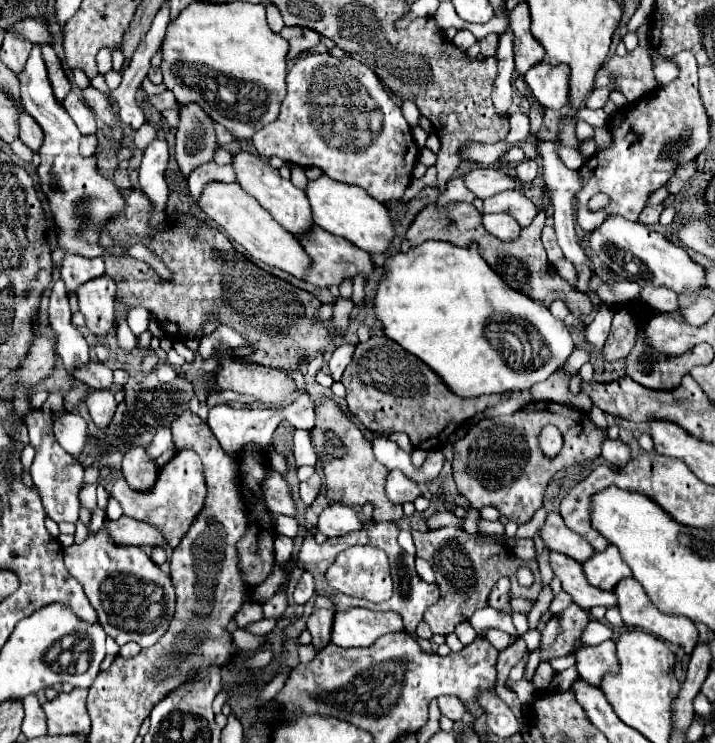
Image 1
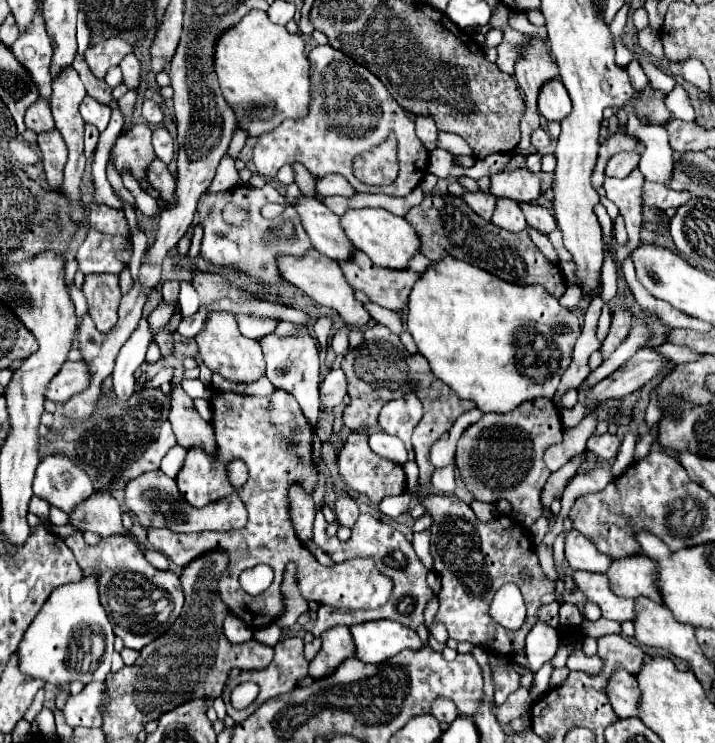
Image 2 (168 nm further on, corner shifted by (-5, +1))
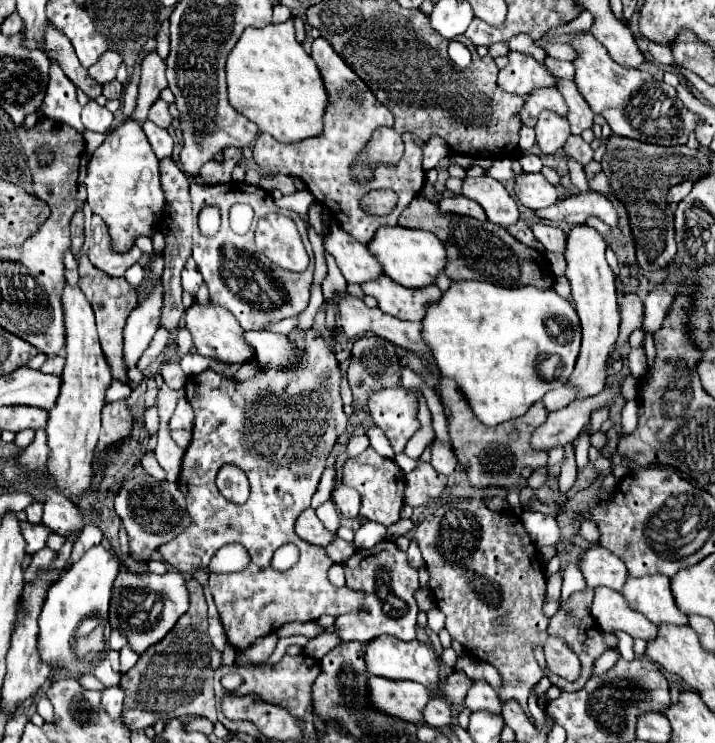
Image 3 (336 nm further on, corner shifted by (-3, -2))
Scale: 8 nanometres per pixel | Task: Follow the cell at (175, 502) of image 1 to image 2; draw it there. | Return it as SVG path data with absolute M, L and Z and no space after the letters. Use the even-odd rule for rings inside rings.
M276 389L268 397L250 397L250 395L214 391L210 405L212 405L212 427L216 435L216 455L210 455L198 447L190 449L184 467L176 477L176 483L180 493L192 507L204 507L234 491L226 475L226 465L232 459L240 457L250 469L248 483L238 491L240 499L248 509L248 525L240 531L226 531L226 533L202 531L190 535L176 535L168 529L152 529L148 531L150 545L156 551L164 553L178 567L186 567L188 563L210 551L228 553L228 569L220 575L218 595L226 603L228 611L240 621L244 621L252 631L272 625L284 613L286 605L280 587L286 563L290 561L296 565L298 589L300 595L306 599L306 603L314 601L318 605L348 611L376 609L384 605L388 601L388 595L392 593L392 583L388 583L388 579L384 579L384 575L376 571L372 559L350 559L348 563L324 567L316 561L316 557L308 551L308 547L300 543L300 539L294 533L294 527L290 523L288 489L292 483L298 483L306 493L312 493L318 485L318 469L312 461L312 433L318 429L318 425L308 423L298 401L282 389ZM260 563L270 565L276 575L272 585L264 593L252 597L240 587L238 577L244 569L256 567Z

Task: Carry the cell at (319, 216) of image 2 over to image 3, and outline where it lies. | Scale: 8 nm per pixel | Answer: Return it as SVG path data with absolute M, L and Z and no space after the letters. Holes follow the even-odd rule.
M332 220L322 238L324 250L334 256L346 282L362 284L382 274L378 260L368 252L368 248L358 240L350 238L350 234L346 234L346 230L338 226L338 222Z

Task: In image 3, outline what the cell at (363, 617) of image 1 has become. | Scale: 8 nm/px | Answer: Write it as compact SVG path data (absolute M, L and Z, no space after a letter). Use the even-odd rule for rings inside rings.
M382 634L374 638L374 642L366 642L364 646L364 660L368 674L384 676L392 680L414 680L428 688L434 688L440 680L440 668L438 668L438 656L434 654L432 646L424 642L402 642L400 638L390 638L388 634Z

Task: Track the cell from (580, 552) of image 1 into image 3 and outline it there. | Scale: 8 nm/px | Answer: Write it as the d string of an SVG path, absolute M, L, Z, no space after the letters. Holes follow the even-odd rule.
M592 546L582 552L580 572L584 574L584 580L590 588L608 586L618 592L622 590L624 578L628 576L624 562L602 546Z

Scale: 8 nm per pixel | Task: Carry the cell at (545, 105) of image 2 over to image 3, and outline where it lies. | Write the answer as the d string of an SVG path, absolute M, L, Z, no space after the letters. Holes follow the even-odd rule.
M544 110L542 116L538 116L538 124L534 130L536 130L536 144L540 146L542 154L552 156L562 148L562 144L570 136L570 122L566 116Z

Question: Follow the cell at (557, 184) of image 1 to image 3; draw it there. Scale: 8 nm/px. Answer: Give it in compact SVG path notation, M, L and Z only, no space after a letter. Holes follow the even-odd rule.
M522 126L522 130L520 130L520 148L522 150L530 150L532 146L536 144L536 134L534 134L534 128L530 128L530 126Z

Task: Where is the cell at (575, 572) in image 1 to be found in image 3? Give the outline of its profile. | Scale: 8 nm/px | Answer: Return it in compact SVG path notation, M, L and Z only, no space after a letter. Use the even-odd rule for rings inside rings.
M604 586L594 590L592 616L604 632L624 630L632 638L642 640L652 640L656 636L656 626L644 614L628 608L620 592Z

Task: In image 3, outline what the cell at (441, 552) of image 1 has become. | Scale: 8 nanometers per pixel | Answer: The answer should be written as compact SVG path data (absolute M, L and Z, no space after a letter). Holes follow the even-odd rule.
M482 498L452 502L444 508L448 508L444 516L450 514L450 520L420 522L414 538L430 572L430 588L436 604L446 614L446 630L470 656L498 668L504 680L500 700L518 700L532 720L526 708L528 692L544 676L534 658L536 646L548 646L548 668L552 672L568 682L574 682L580 674L578 656L570 648L564 650L562 642L548 640L546 628L550 618L542 612L546 576L538 562L538 550L526 534L520 516L514 512L494 512ZM500 614L510 614L504 628L494 624L494 618Z

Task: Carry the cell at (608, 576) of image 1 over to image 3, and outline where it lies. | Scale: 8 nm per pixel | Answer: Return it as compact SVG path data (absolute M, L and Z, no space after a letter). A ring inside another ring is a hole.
M664 574L626 578L622 596L630 608L642 612L654 624L688 624L688 616L682 614L674 604L670 578Z

